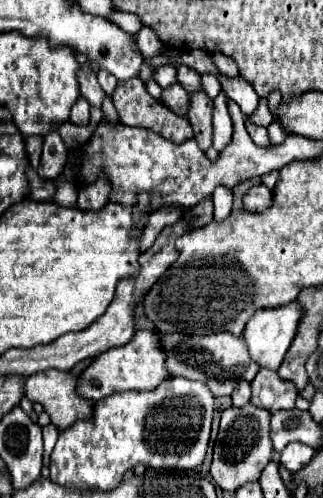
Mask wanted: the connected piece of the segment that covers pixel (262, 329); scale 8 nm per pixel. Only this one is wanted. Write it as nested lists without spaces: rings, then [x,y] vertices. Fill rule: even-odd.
[[[288,303],[286,307],[276,307],[276,309],[258,309],[254,313],[254,317],[246,323],[246,329],[242,333],[244,337],[244,343],[248,345],[248,353],[252,357],[252,361],[256,361],[260,367],[266,367],[266,369],[272,369],[276,371],[296,335],[296,327],[298,327],[298,321],[302,317],[302,309],[294,303]]]

